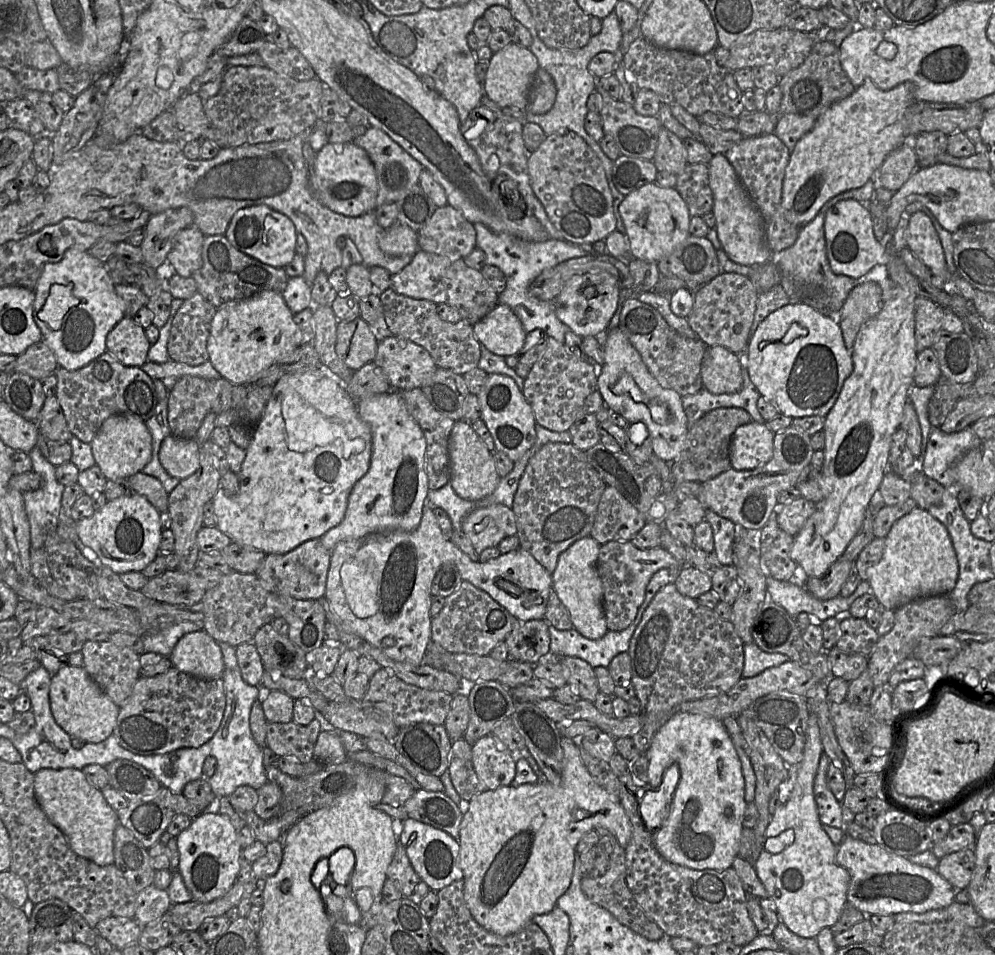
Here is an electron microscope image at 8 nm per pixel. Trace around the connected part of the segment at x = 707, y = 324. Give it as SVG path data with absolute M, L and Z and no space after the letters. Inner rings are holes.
M720 273L693 293L693 307L687 321L697 337L707 346L723 346L735 354L747 349L754 321L758 291L750 278L737 273Z

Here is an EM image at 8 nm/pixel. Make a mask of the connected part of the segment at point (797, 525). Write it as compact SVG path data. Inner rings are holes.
M801 496L790 503L778 506L777 521L782 530L794 537L816 510L817 505L814 502Z

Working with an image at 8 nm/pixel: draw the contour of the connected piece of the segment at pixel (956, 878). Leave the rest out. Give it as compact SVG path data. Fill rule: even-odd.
M966 848L939 859L937 872L947 880L954 889L962 890L969 886L975 867L975 852Z

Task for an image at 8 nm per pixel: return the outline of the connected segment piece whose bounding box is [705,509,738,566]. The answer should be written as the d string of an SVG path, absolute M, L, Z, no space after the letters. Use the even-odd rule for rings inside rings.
M706 509L705 520L713 530L714 552L713 561L716 566L733 565L733 546L738 527L732 520L721 517L716 512Z

